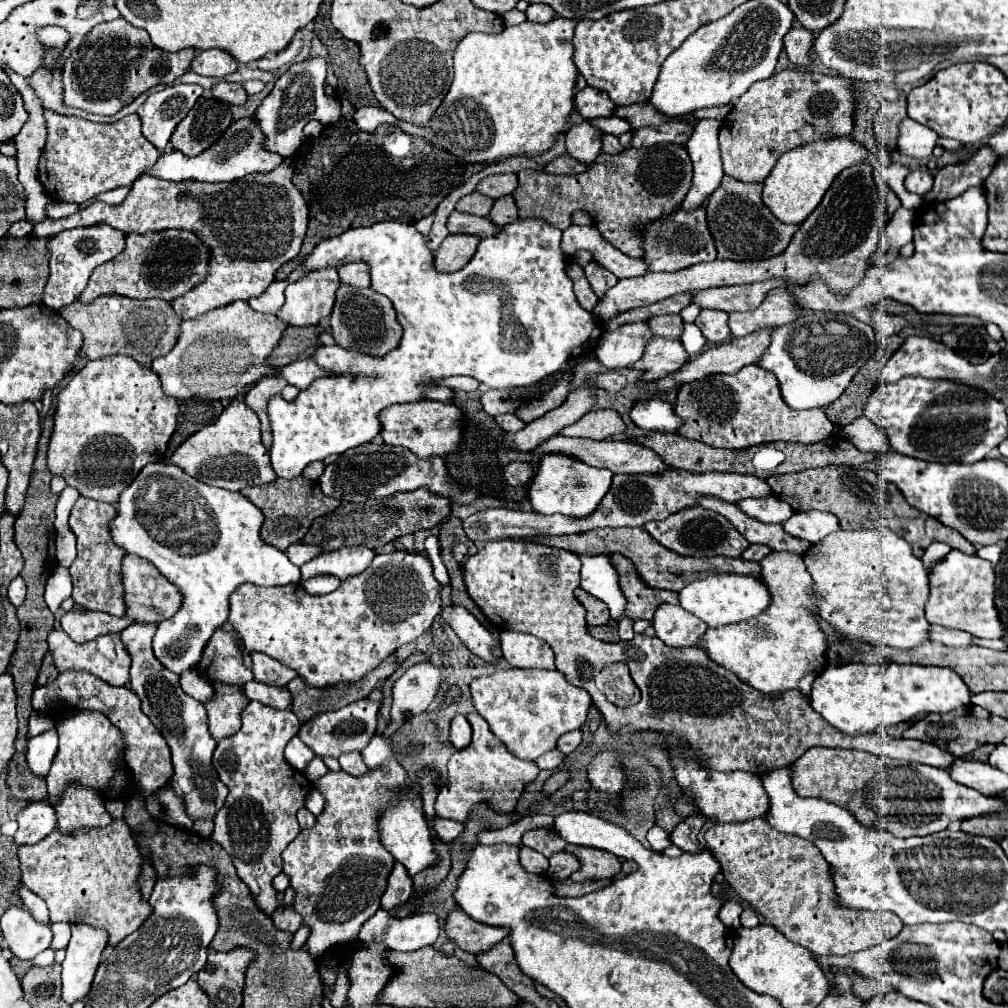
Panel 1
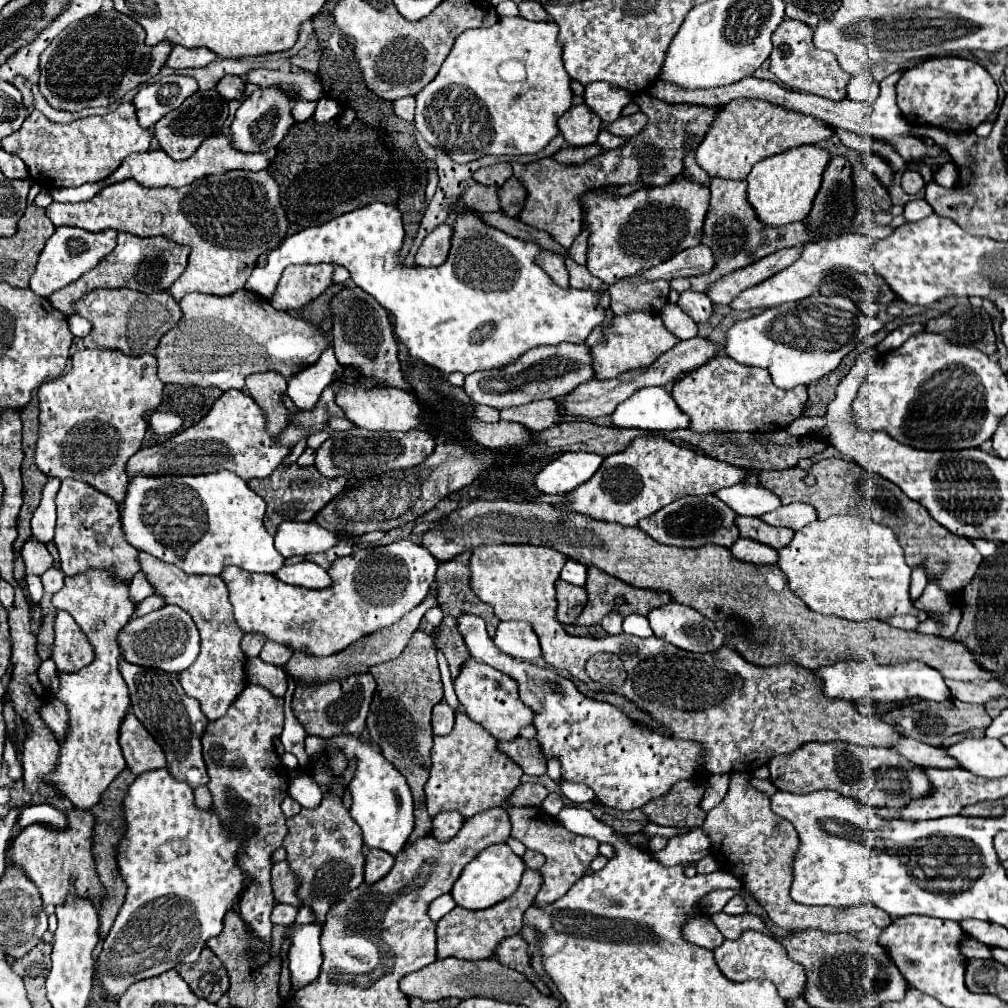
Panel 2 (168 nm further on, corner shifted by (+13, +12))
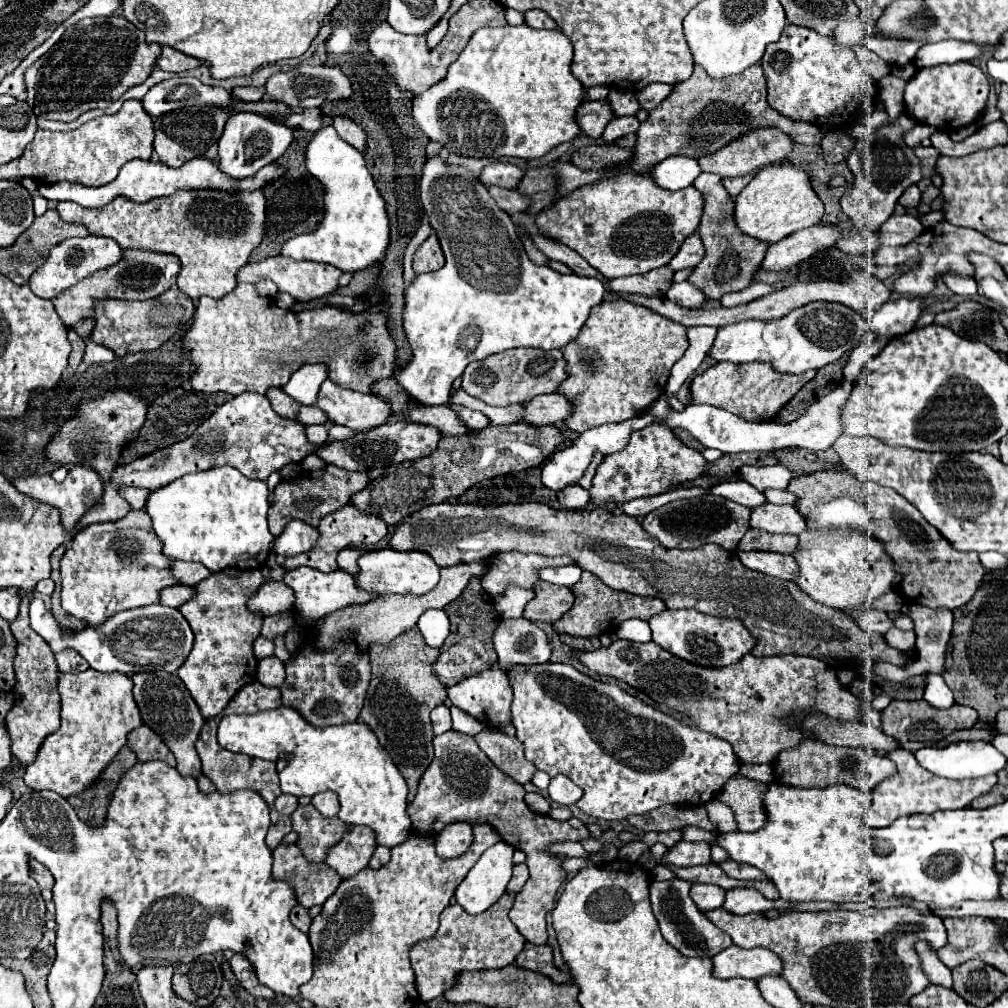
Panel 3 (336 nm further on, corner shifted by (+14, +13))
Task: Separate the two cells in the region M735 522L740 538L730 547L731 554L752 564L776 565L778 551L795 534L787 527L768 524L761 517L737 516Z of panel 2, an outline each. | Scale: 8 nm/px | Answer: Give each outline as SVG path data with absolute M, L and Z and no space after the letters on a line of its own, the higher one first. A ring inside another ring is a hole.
M737 516L735 522L741 538L755 540L778 551L787 546L795 534L787 527L768 524L761 517Z
M738 538L738 540L730 547L731 554L745 562L752 564L776 565L778 561L778 550L774 550L771 546L749 540L749 538Z

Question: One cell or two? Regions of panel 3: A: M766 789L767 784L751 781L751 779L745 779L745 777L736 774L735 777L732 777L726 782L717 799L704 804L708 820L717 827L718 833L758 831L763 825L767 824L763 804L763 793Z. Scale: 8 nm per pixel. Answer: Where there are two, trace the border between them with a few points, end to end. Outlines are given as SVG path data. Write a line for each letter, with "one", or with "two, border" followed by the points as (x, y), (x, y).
A: two, border (717, 799), (721, 800), (731, 810), (739, 830)

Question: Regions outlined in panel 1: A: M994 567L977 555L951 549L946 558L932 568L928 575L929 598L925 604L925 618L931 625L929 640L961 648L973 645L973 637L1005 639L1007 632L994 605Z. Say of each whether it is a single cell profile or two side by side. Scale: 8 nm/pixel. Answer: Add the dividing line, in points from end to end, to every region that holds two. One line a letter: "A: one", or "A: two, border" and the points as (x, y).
A: two, border (931, 625), (937, 624), (962, 629), (973, 636)

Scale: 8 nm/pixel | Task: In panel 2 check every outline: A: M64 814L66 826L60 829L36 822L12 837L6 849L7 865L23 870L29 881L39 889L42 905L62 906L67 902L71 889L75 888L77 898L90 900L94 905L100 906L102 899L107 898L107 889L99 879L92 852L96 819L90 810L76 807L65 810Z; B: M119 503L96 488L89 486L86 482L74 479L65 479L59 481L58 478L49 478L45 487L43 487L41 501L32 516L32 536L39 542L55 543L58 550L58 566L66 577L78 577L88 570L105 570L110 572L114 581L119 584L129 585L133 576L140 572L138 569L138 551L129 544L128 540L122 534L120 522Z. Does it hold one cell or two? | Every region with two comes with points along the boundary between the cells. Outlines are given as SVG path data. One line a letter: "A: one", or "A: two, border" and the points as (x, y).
A: one
B: two, border (61, 481), (55, 494), (55, 524), (52, 541)

